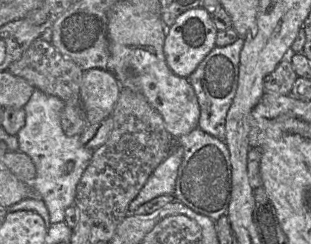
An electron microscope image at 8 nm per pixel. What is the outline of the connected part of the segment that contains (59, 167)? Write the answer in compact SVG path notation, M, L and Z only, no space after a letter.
M35 89L23 107L26 113L25 125L16 134L18 151L27 154L36 168L36 176L31 183L34 194L46 205L50 223L62 222L65 210L74 205L77 185L91 162L93 151L81 143L81 135L68 137L61 127L61 113L65 102L58 97Z

